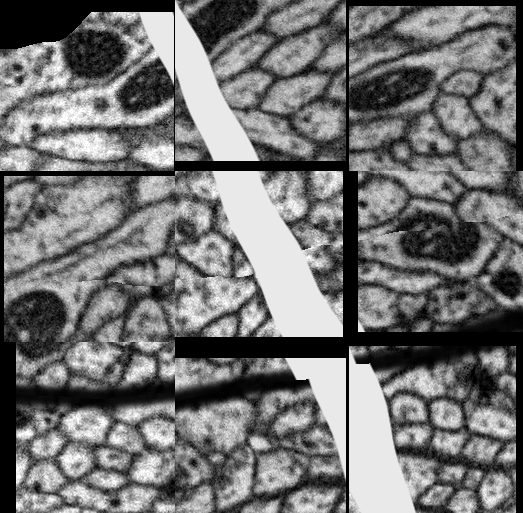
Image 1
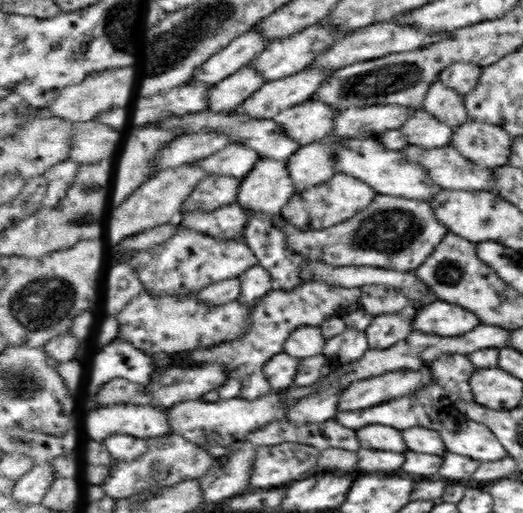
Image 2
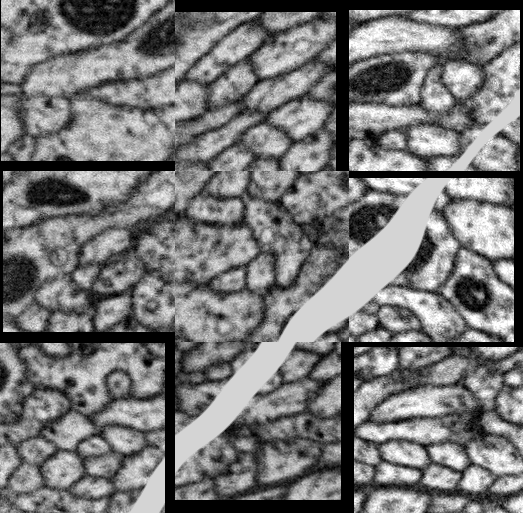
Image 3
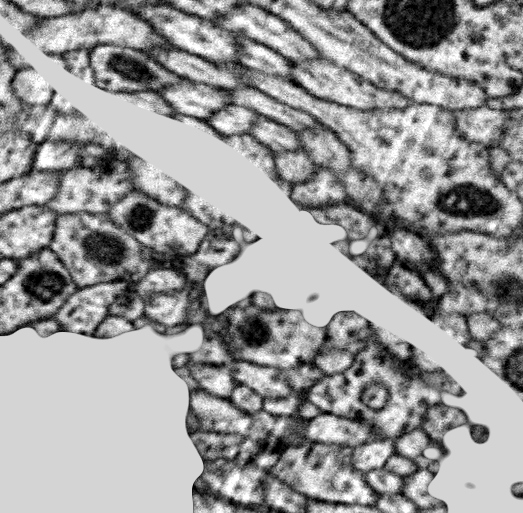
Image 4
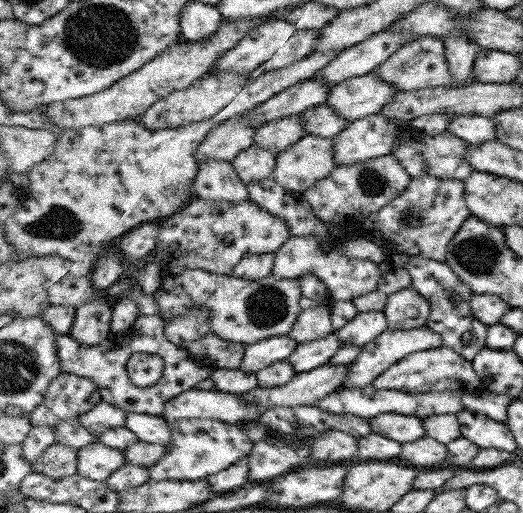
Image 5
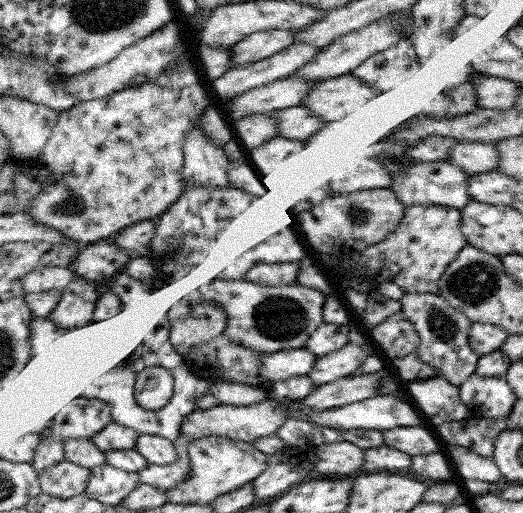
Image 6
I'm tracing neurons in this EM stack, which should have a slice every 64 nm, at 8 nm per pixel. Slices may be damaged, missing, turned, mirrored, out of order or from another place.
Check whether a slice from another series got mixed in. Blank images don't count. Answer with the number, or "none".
none

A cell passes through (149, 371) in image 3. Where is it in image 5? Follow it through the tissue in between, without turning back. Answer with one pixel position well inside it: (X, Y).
(107, 364)

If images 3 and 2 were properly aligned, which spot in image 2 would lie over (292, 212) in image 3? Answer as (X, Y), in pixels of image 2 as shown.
(293, 222)

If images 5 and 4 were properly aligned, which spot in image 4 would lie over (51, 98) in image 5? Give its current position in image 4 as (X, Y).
(469, 79)

